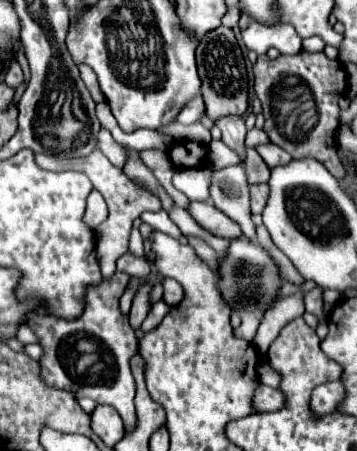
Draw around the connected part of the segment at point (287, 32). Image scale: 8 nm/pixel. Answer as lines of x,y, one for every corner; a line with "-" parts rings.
253,22
247,30
243,30
243,42
247,50
253,50
257,56
266,54
271,46
281,54
297,54
301,50
301,38
289,24
263,26

